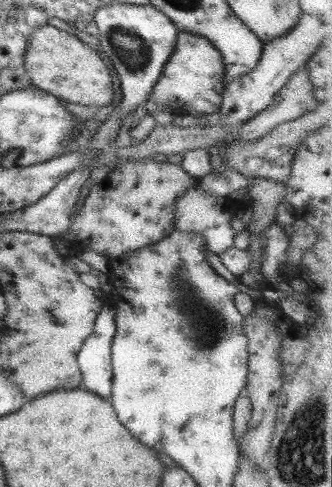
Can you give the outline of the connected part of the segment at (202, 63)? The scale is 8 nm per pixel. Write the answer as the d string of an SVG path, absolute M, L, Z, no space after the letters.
M177 32L175 49L165 62L160 76L153 85L151 95L144 99L143 109L147 114L160 107L168 107L174 115L204 115L219 111L225 81L224 63L219 52L199 35Z

